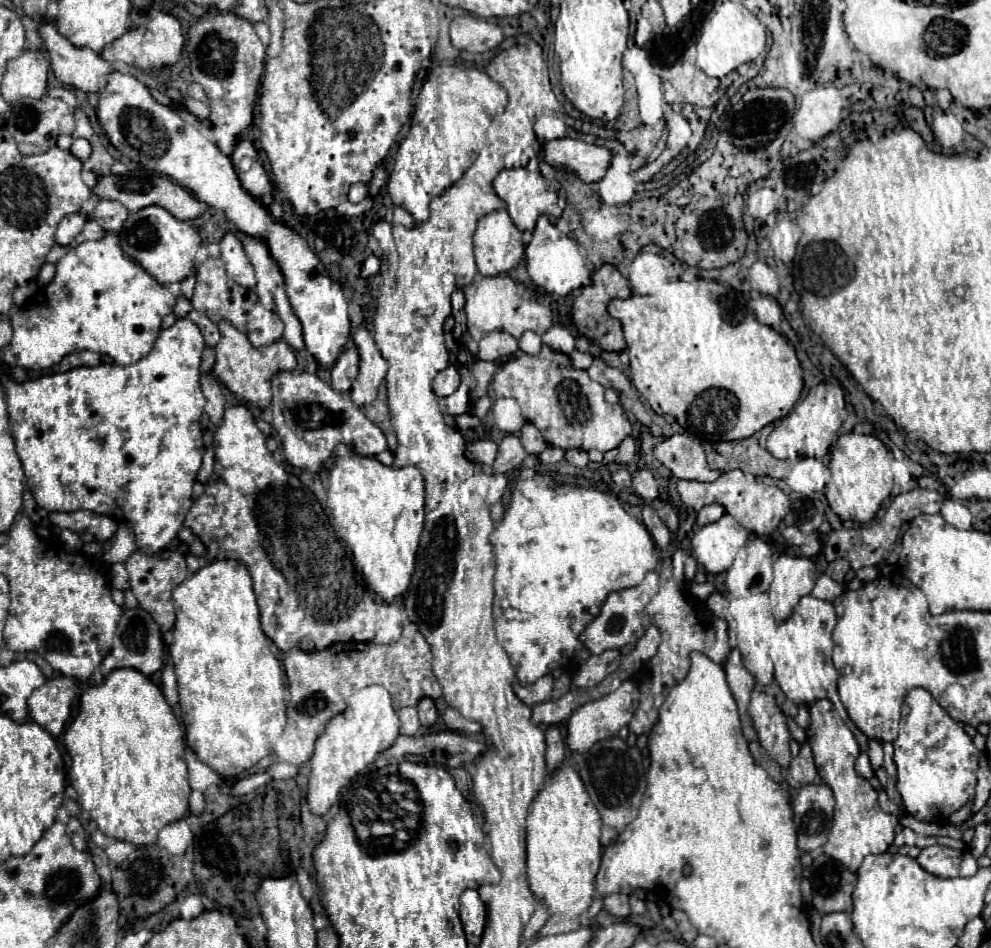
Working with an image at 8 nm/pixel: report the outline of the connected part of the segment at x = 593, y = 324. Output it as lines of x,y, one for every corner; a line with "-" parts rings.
604,264
602,268
594,270
592,272
592,284
584,286
580,290
580,294
576,296
574,306
572,306
572,322
578,330
578,334
596,342
602,352
622,352
622,350
626,350
626,342
624,342
624,336
622,336
622,326
618,324
618,320
614,320
608,314
608,304
610,304
612,298
628,298
630,294
632,294
632,290
630,290
628,280
622,278
622,274
614,266

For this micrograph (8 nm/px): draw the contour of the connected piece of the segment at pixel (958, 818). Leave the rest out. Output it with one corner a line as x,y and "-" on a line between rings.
971,798
960,810
949,816
948,822
956,826
961,826
968,818
971,817
973,803
974,798

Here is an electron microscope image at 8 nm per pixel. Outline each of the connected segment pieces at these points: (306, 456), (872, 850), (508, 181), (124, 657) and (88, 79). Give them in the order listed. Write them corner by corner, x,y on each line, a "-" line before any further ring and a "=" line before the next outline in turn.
284,370
278,374
278,384
270,402
272,426
282,440
284,458
292,466
318,472
338,444
350,444
362,456
376,456
386,450
386,436
380,426
374,424
358,404
350,402
346,394
336,392
316,374
=
818,700
814,706
810,706
810,716
812,726
808,728
808,744
812,748
818,774
832,788
836,798
834,822
824,852
830,858
842,862
848,870
856,872
868,854
884,854
888,850
896,834
898,818
882,812
876,802
876,792
864,778
856,776
854,760
858,758
860,748
854,734
850,728
846,728
834,706
828,700
=
512,168
502,170
494,180
496,194
506,202
506,210
512,218
512,222
518,226
518,230
534,230
538,216
546,214
552,222
556,222
562,216
562,206
558,202
556,190
544,180
540,172
530,172
528,168
=
132,608
132,610
126,610
122,614
118,628
114,632
114,638
112,638
112,650
102,660
98,670
102,676
108,676
110,672
114,672
118,668
132,668
148,678
154,672
162,670
164,664
166,664
166,646
162,642
162,632
160,632
158,624
152,620
152,616
148,612
144,612
140,608
=
40,22
40,34
50,52
50,66
64,86
74,86
84,92
98,92
112,66
90,48
72,46
48,22

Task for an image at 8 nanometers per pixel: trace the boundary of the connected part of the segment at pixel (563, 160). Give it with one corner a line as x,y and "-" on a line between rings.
580,138
550,140
544,146
546,160
552,166
564,166
578,174
582,182
600,182
610,166
612,152
606,146
588,144

